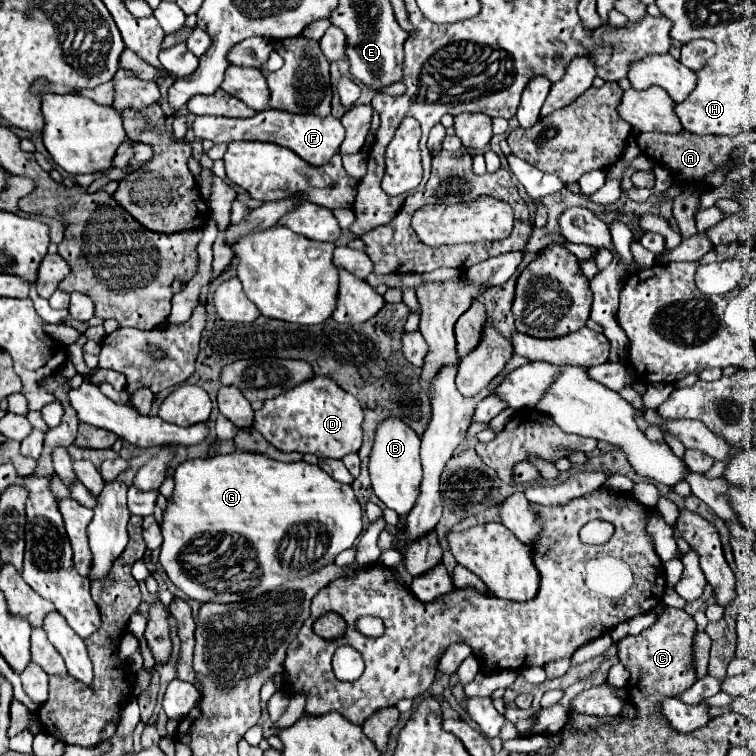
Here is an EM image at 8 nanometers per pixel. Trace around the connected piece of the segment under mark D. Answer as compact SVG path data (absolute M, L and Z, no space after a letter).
M313 376L307 384L265 400L253 420L253 428L277 450L313 452L319 458L343 458L349 452L357 452L361 448L361 424L363 408L359 400L327 376Z

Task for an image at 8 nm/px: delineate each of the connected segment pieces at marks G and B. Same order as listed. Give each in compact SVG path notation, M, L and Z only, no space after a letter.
M231 452L231 454L217 454L213 458L195 458L195 460L185 460L175 468L173 474L175 490L173 496L167 500L167 508L163 510L163 520L161 520L161 532L163 532L163 544L161 544L161 554L159 562L167 574L167 578L191 600L197 602L239 602L245 598L257 598L261 594L267 594L275 588L279 588L283 582L291 578L303 578L309 576L311 572L317 572L319 568L333 564L335 556L343 552L345 548L351 548L363 530L361 526L361 506L355 500L353 488L349 484L341 484L333 480L327 472L323 472L319 466L307 464L303 460L299 462L277 462L271 460L263 454L253 454L253 452Z
M395 414L381 420L375 428L373 446L369 454L369 476L373 492L387 508L393 508L397 514L407 514L419 494L419 482L421 482L419 446L421 438L415 434L415 430Z

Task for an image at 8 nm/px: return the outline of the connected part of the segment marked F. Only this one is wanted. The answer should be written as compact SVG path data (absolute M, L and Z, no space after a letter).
M263 110L251 118L223 118L223 116L197 116L191 124L191 130L197 140L213 140L213 142L233 142L233 140L265 140L281 144L301 156L305 162L323 166L337 154L343 138L345 128L343 124L333 118L319 118L313 114L291 114L283 110Z

